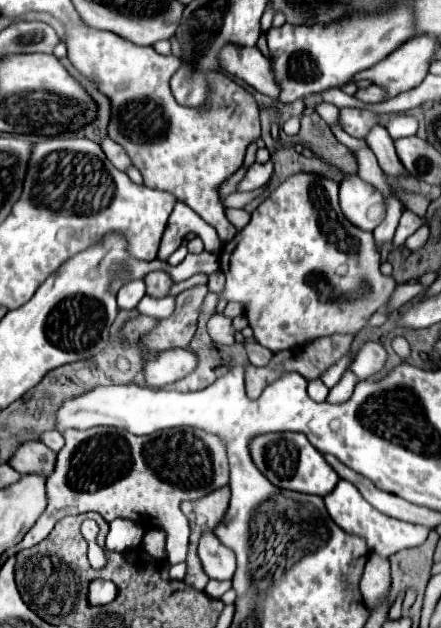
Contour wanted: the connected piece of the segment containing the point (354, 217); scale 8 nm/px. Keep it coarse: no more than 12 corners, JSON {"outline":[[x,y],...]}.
{"outline":[[357,175],[341,183],[345,219],[363,231],[383,221],[383,195]]}

